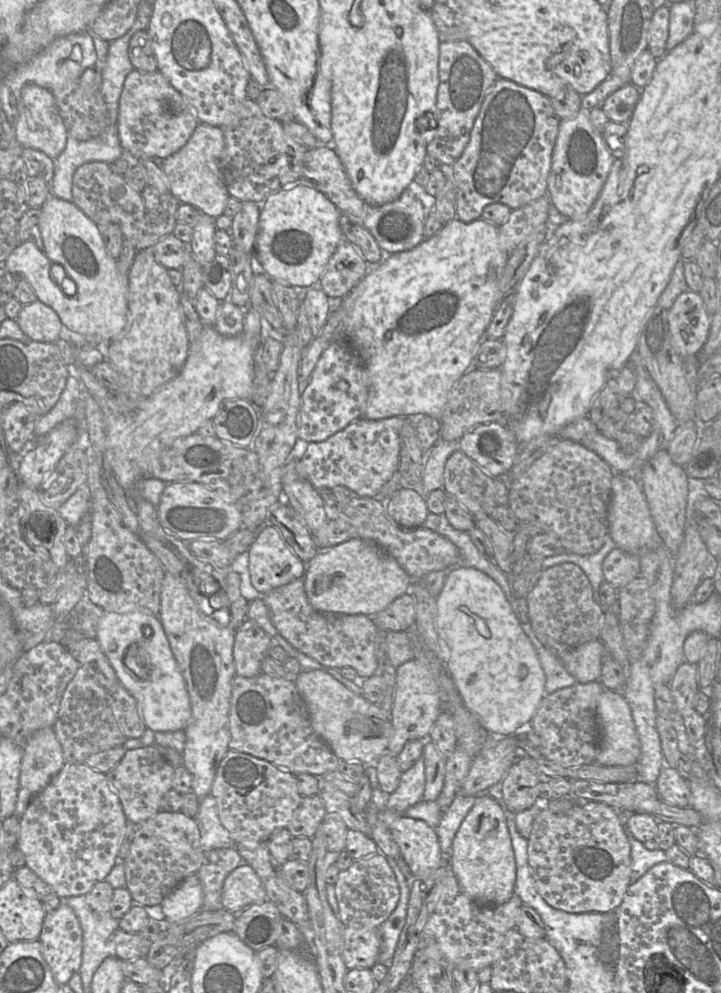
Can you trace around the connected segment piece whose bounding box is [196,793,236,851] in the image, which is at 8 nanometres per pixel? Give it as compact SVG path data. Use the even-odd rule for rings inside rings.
M212 793L201 800L196 820L200 830L201 844L205 851L235 847L236 841L219 819L216 800Z

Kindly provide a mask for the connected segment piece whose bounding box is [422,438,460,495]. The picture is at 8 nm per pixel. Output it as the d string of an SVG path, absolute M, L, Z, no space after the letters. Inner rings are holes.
M439 438L431 450L427 452L422 478L425 495L443 488L445 463L456 450L460 450L459 440L446 441Z

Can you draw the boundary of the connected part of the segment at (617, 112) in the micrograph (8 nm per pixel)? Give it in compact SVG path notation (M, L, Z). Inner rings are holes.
M626 84L610 94L603 101L601 109L610 121L623 123L629 127L629 123L640 98L641 89L633 84Z

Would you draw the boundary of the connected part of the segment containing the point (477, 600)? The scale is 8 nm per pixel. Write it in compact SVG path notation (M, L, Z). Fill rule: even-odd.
M457 565L449 569L444 586L436 596L436 603L437 634L450 649L447 670L465 706L488 733L508 736L520 727L527 727L546 695L546 677L537 651L501 587L484 572Z

